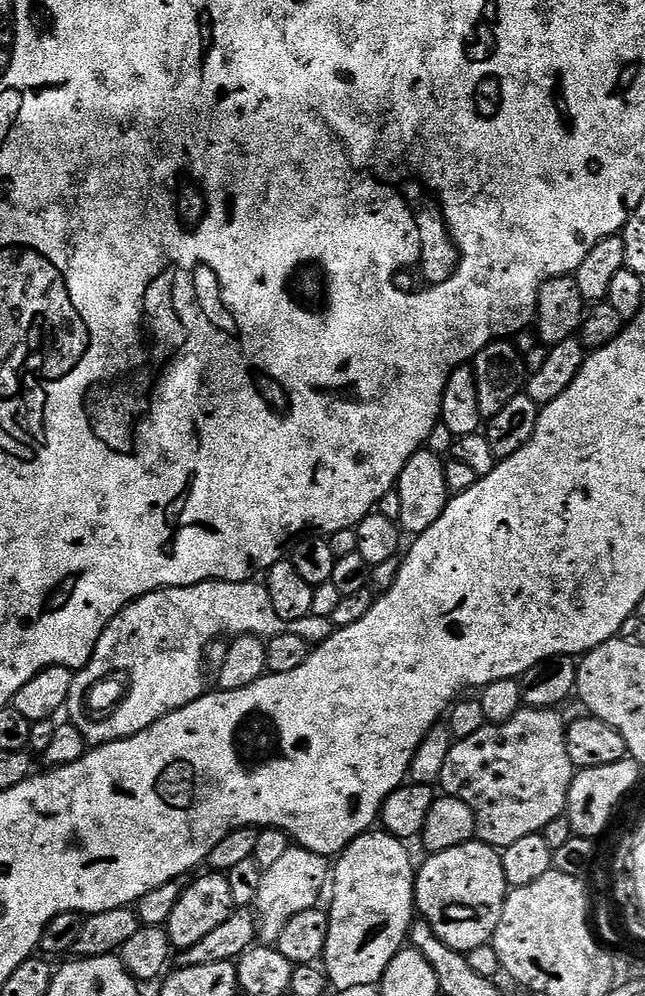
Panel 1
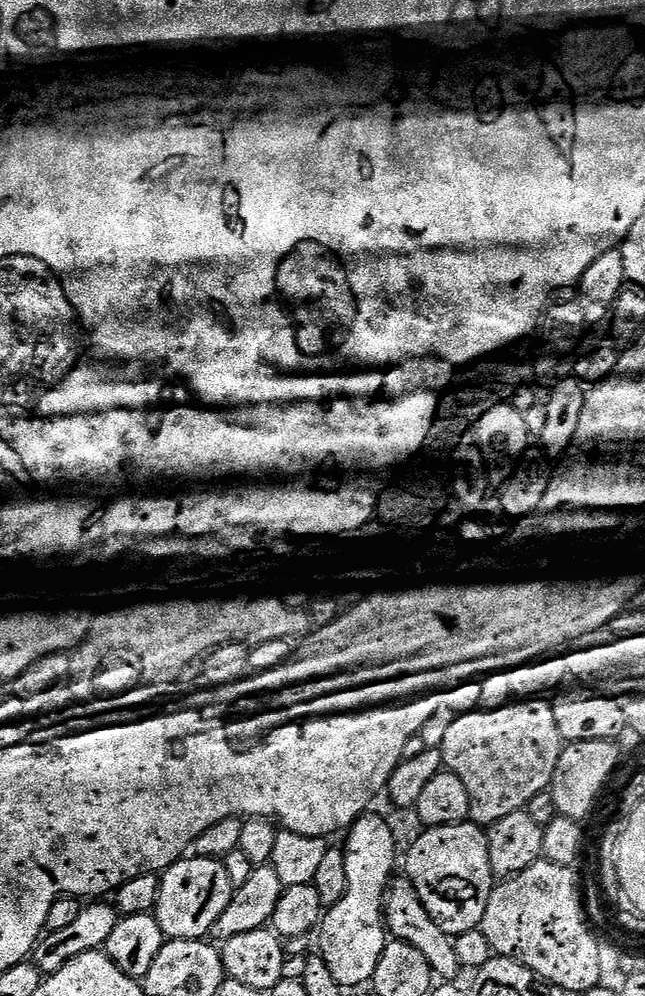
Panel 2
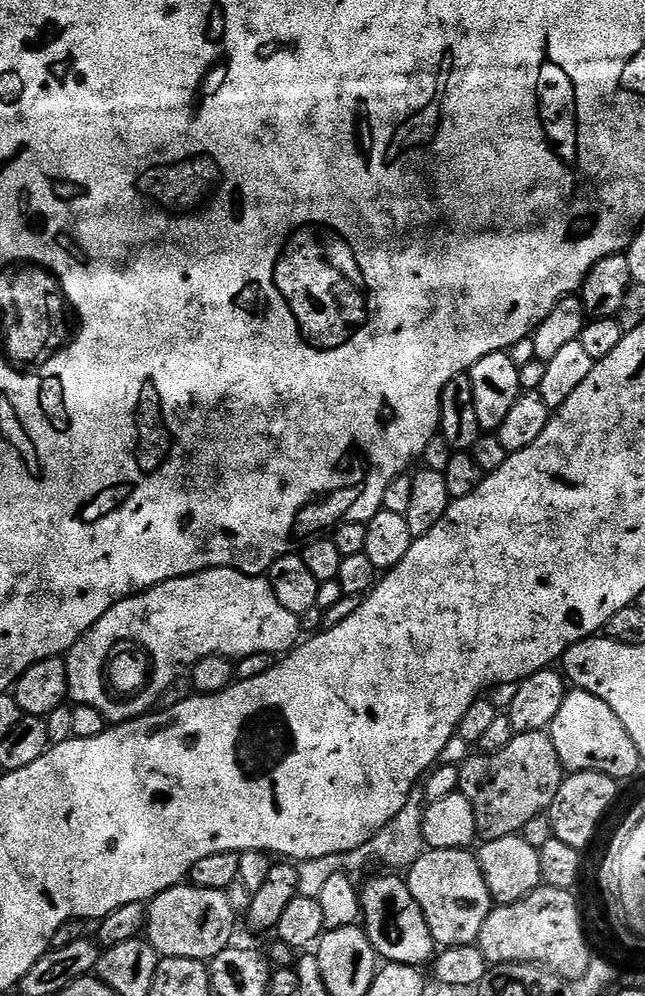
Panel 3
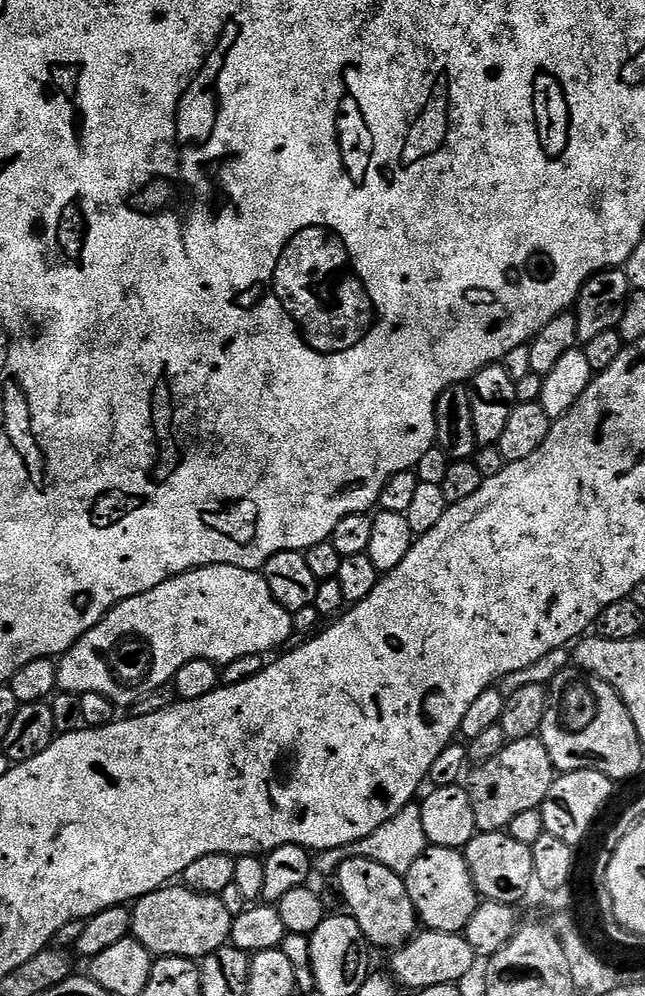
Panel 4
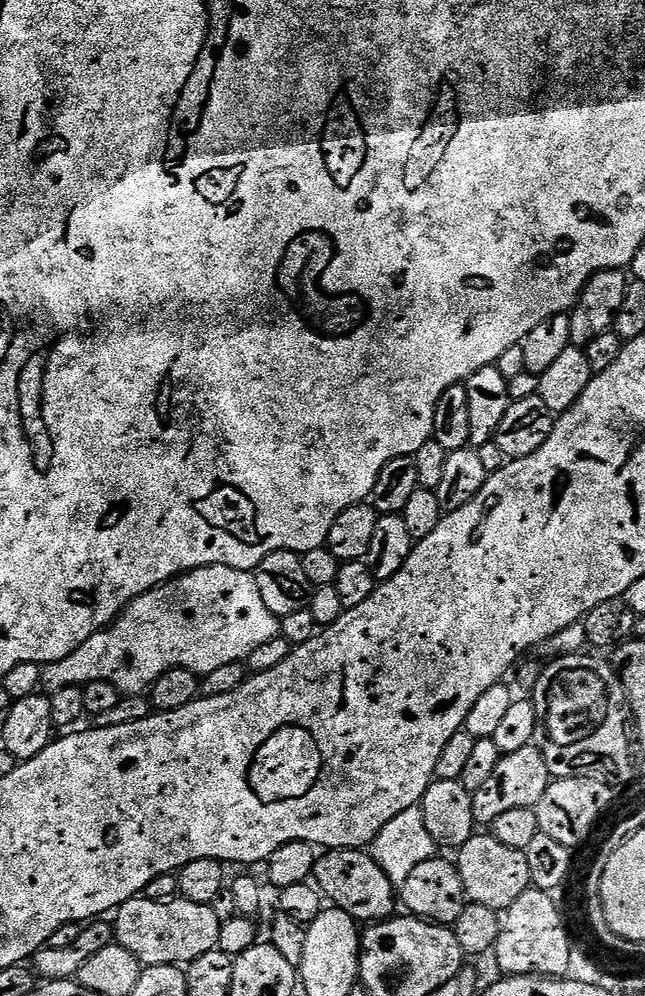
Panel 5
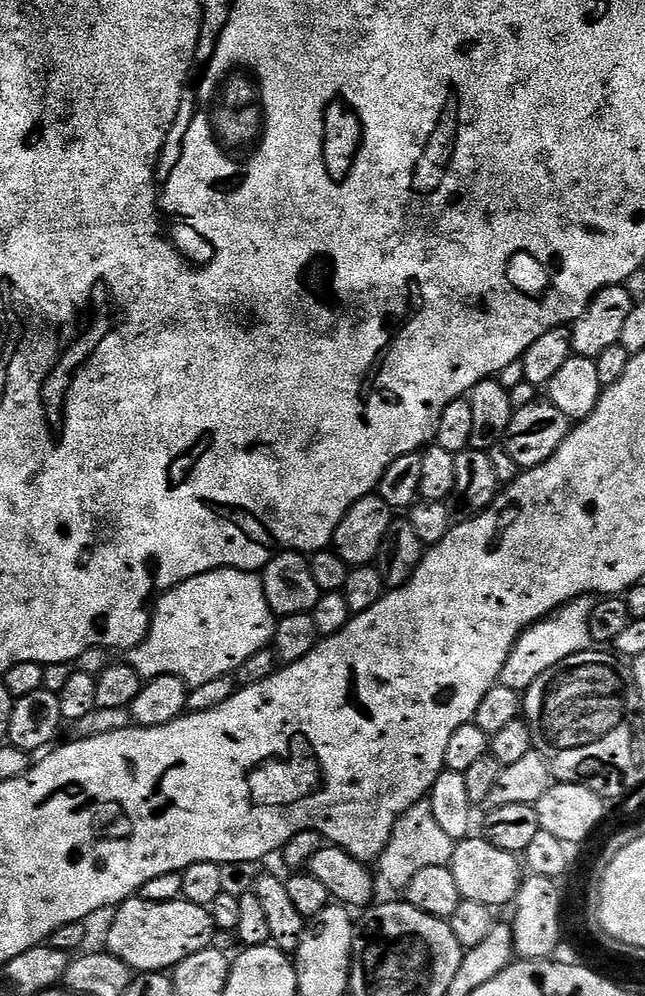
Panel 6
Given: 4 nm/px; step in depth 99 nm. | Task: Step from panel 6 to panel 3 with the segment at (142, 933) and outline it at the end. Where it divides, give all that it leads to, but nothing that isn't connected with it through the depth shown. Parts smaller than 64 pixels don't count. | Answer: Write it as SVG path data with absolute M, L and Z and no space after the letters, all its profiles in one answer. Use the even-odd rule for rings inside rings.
M181 882L152 897L146 908L146 939L164 958L212 960L232 943L238 915L230 908L225 891L200 888L191 882Z

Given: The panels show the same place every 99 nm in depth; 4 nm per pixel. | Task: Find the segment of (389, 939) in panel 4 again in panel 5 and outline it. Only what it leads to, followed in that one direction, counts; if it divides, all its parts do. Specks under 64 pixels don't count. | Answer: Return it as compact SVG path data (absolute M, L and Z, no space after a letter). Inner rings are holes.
M325 851L317 859L314 869L314 880L321 893L331 903L333 900L340 907L337 909L343 915L351 916L357 922L379 922L387 920L397 911L397 889L390 882L390 878L386 878L386 874L372 861L372 857L367 851Z

